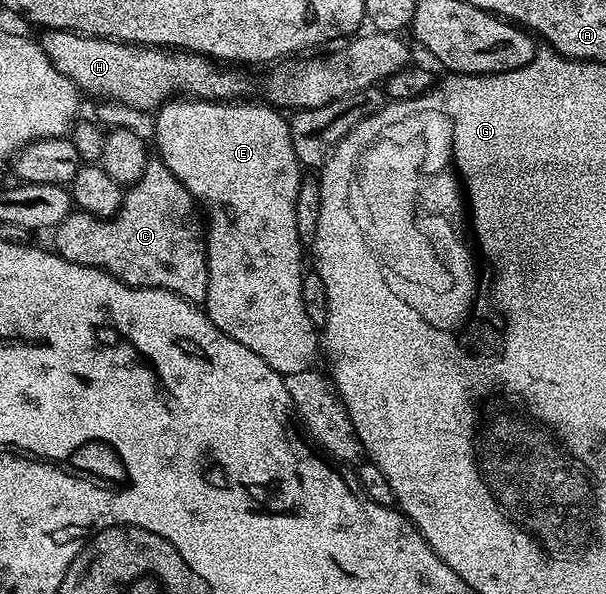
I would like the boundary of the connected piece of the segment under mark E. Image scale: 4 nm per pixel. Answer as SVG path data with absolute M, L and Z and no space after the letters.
M171 99L157 110L156 117L158 122L155 123L154 129L158 132L158 153L157 156L165 162L166 166L172 171L172 175L176 175L182 186L188 190L193 197L195 197L199 206L206 205L205 216L208 218L208 228L206 229L206 258L208 259L208 295L204 302L204 312L212 319L212 323L216 323L216 327L220 327L220 331L224 331L224 335L228 335L232 339L236 339L236 343L244 343L244 347L248 347L248 351L256 351L256 355L260 355L260 359L264 359L264 363L268 363L268 367L272 367L280 374L295 373L296 371L304 371L311 368L315 364L314 361L317 357L320 357L320 333L316 326L312 323L312 319L308 319L308 314L304 312L304 299L300 299L300 287L302 286L302 275L304 272L304 266L302 266L302 252L304 252L304 246L300 235L298 234L298 228L296 227L296 197L298 189L301 187L302 180L304 178L303 166L298 164L298 156L296 151L292 147L292 135L290 134L289 120L284 116L277 108L266 105L238 105L242 103L219 103L216 101L203 101L201 99Z

